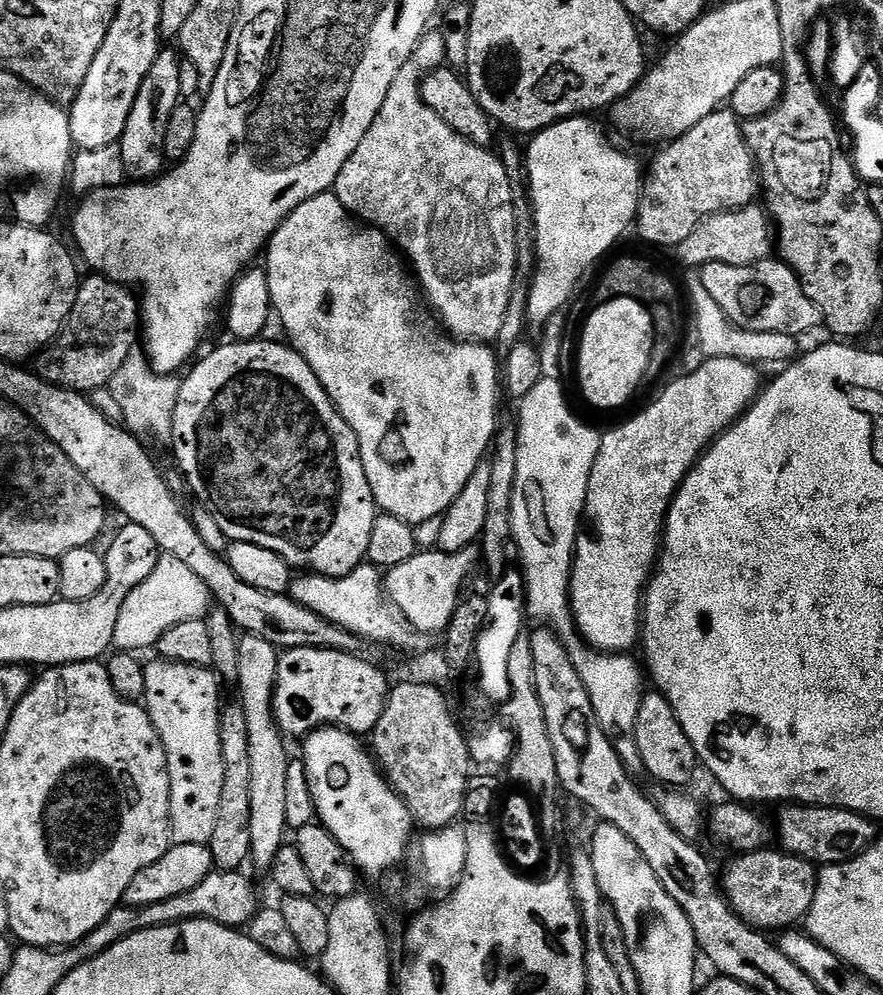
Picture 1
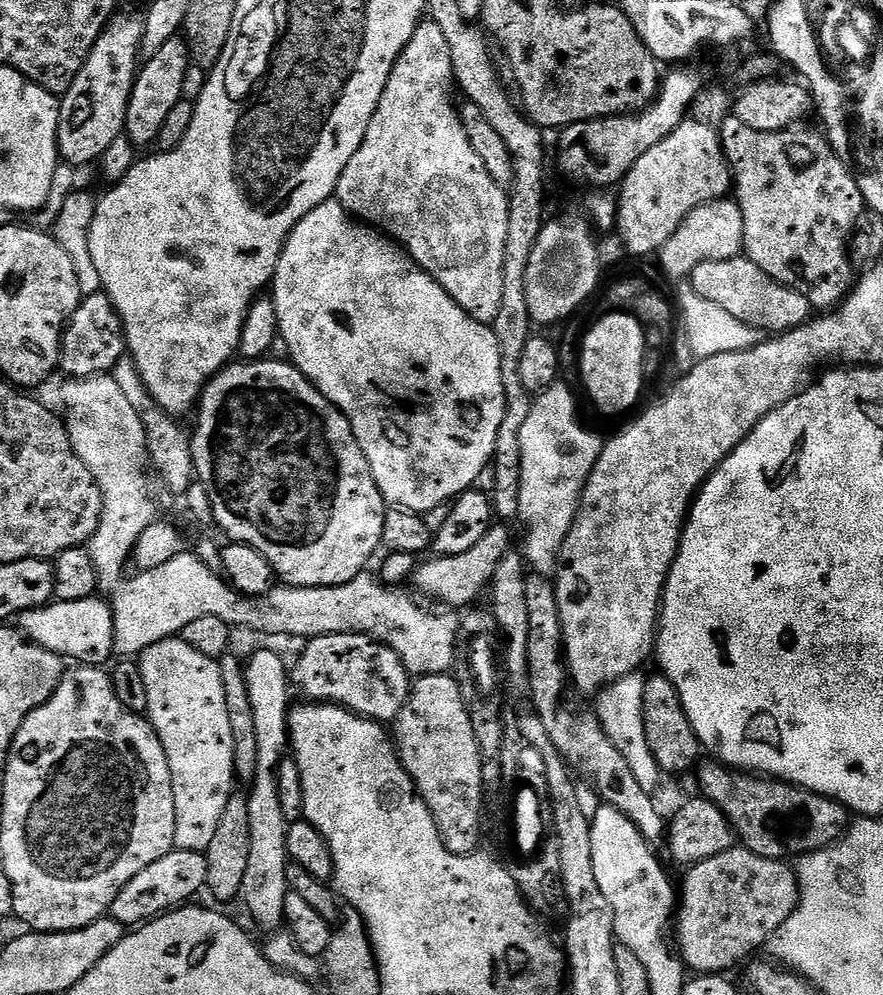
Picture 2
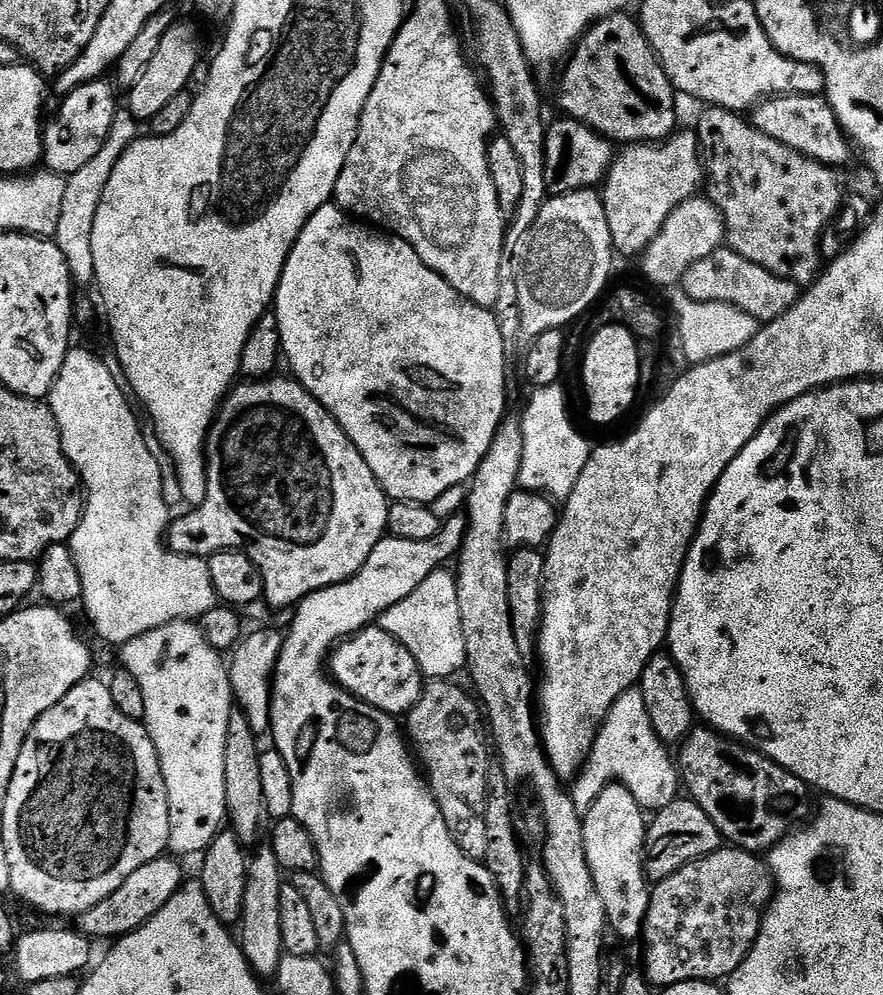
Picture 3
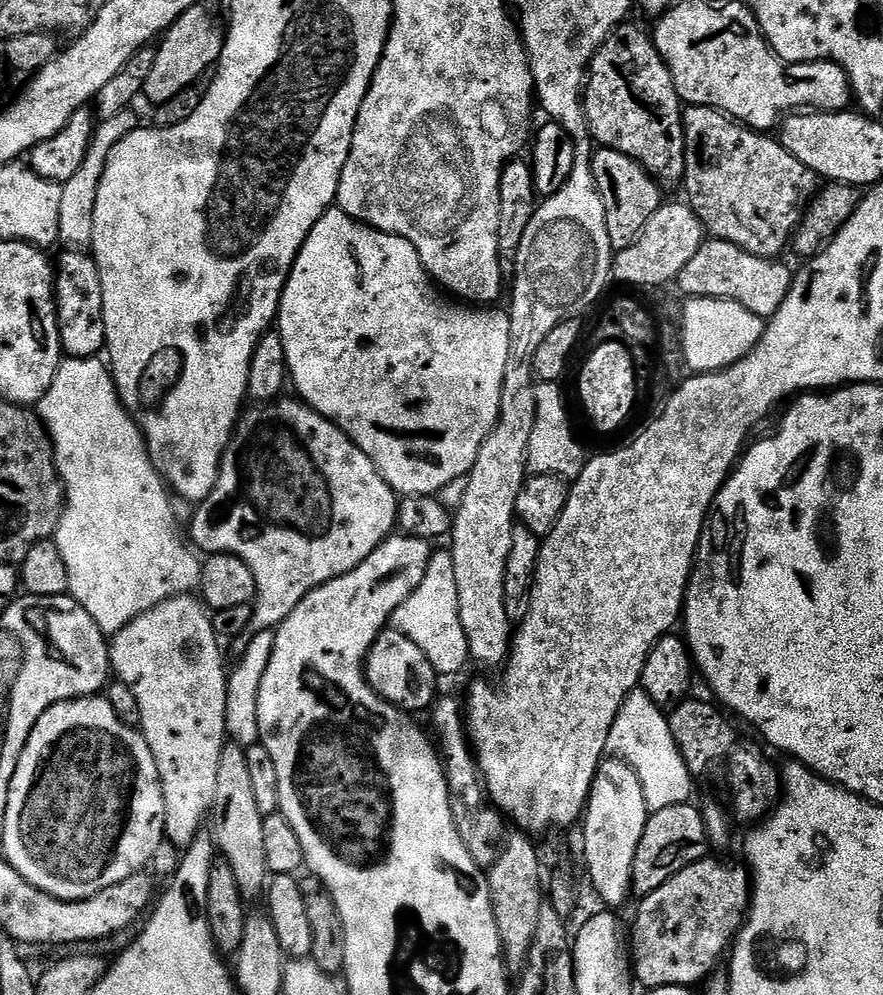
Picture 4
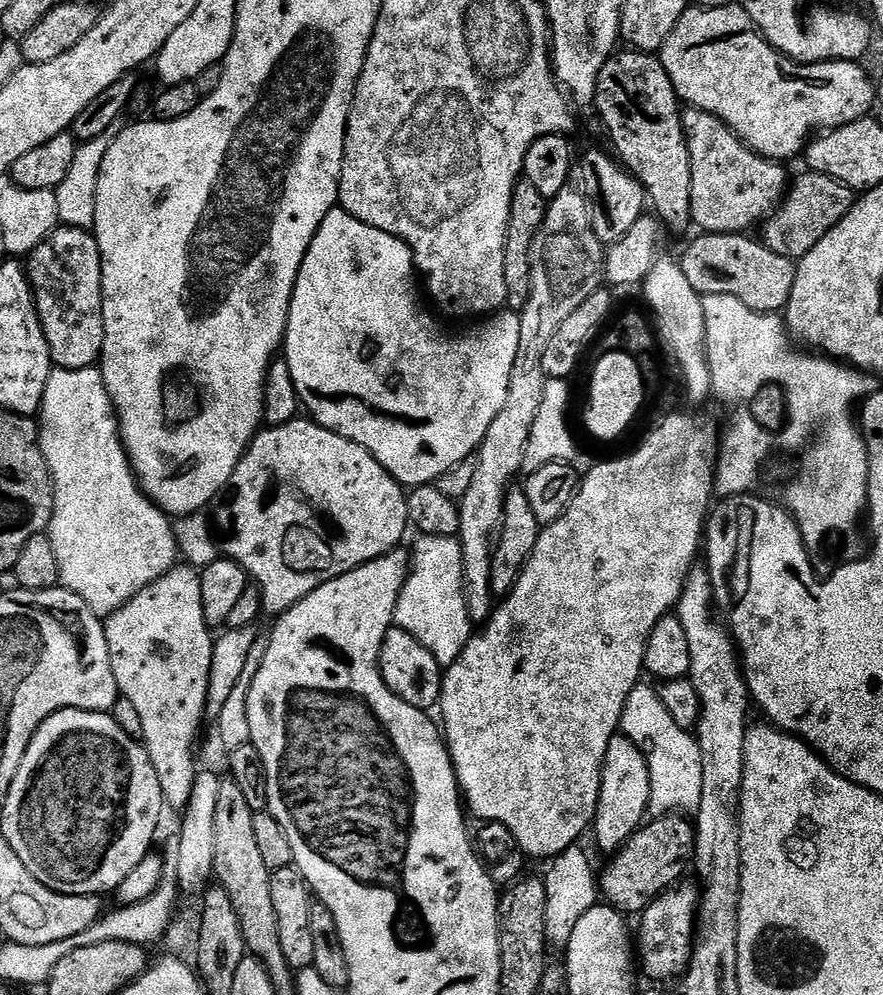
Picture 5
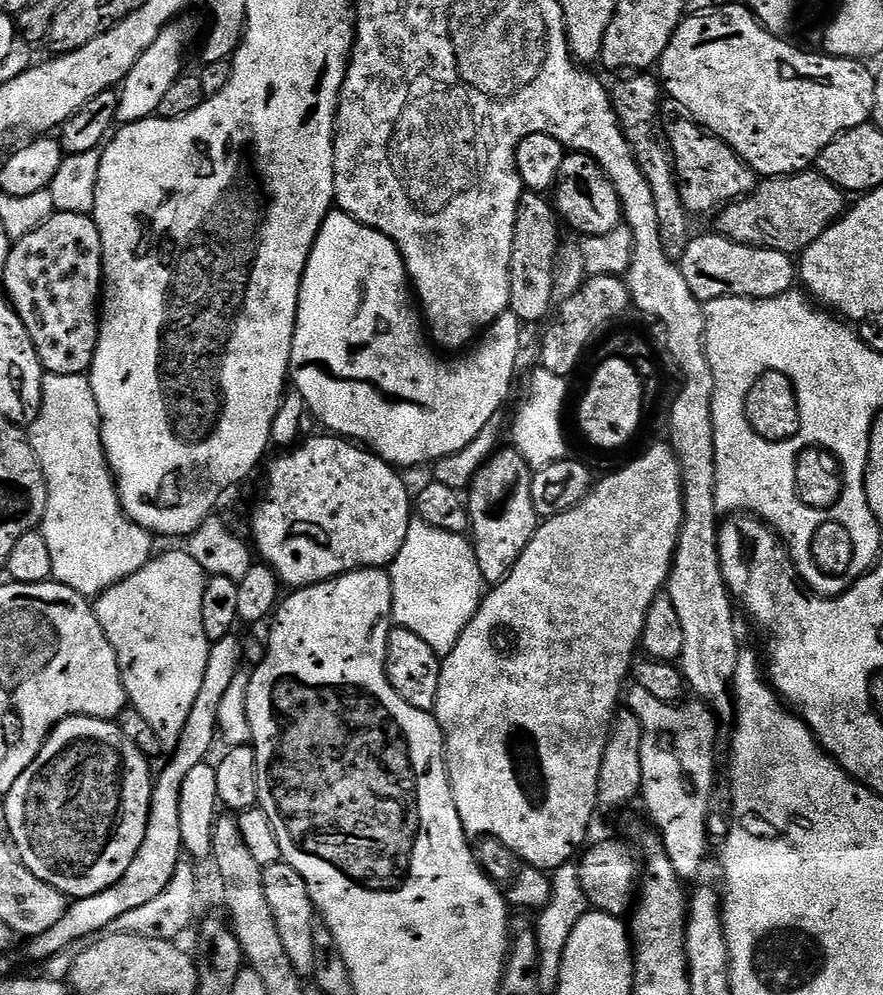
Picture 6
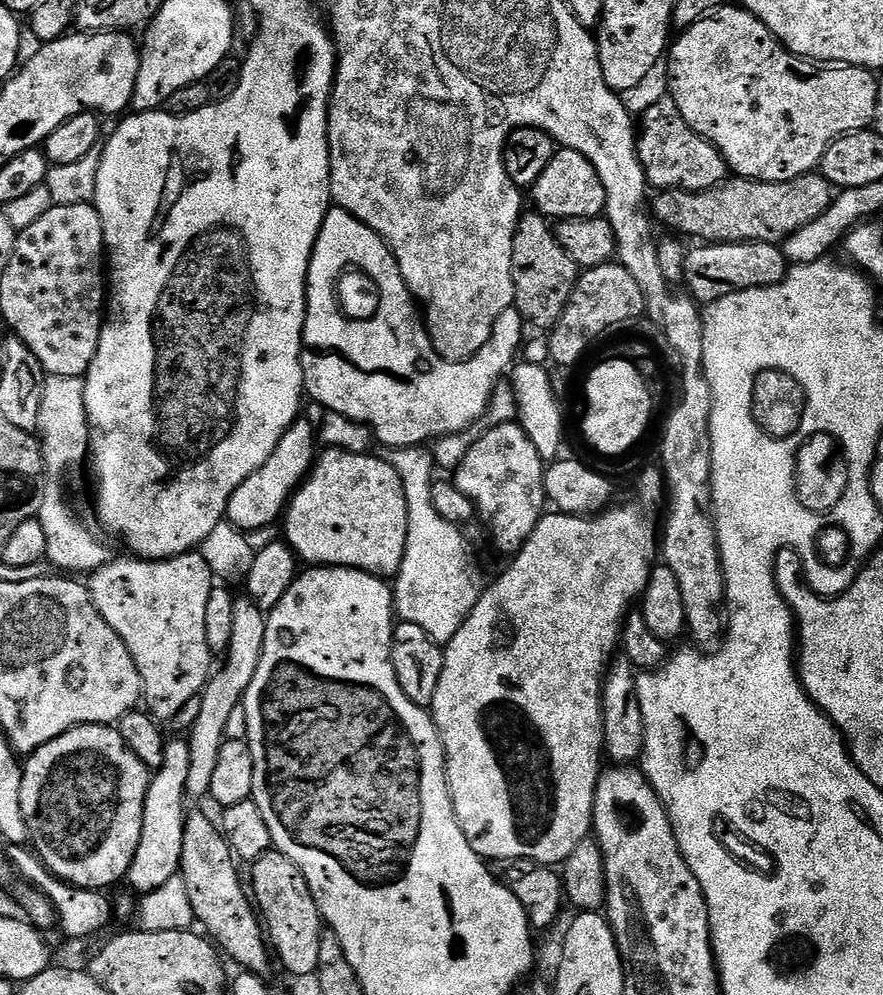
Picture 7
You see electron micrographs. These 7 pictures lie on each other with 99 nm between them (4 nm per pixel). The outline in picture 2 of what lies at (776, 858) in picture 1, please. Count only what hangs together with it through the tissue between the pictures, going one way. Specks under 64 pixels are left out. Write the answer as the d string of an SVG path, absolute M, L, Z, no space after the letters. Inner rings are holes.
M733 846L722 854L693 864L687 872L682 890L678 892L674 942L678 944L676 950L685 967L689 971L694 970L696 974L724 974L744 958L749 959L754 950L767 945L773 933L793 913L800 900L800 885L795 869L787 861L762 858L743 846Z

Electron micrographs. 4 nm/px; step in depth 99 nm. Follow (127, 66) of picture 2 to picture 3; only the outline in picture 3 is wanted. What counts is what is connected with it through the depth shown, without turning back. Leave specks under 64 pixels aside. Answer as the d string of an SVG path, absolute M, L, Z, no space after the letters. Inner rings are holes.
M107 79L91 80L89 84L78 86L63 97L60 109L52 121L47 121L43 129L44 155L42 164L49 172L62 177L73 176L98 150L102 150L102 142L106 142L106 134L110 134L110 126L114 122L118 105L116 105L117 89Z

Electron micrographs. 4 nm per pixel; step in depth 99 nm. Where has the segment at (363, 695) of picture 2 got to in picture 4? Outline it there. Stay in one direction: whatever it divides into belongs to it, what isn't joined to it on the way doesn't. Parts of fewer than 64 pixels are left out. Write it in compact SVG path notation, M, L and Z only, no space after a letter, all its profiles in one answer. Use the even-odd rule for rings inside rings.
M391 626L380 633L379 638L373 642L372 649L368 651L368 659L364 662L364 676L368 679L368 685L383 700L408 714L417 714L416 712L422 711L423 708L424 711L431 709L438 696L438 691L436 692L438 674L434 670L434 666L430 666L430 658L426 658L426 654L422 654L422 650L418 650L418 646L414 646L414 642L410 642L410 638L406 638L406 634L396 631Z

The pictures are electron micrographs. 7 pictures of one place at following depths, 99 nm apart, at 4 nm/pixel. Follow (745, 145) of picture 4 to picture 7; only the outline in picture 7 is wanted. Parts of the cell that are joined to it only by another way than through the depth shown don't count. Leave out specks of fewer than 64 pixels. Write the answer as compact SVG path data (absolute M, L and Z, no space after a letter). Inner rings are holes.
M670 94L654 101L645 110L644 117L641 120L639 117L636 149L649 185L662 192L705 192L717 188L730 176L728 163L720 151L689 126L686 118L682 118L682 110L678 110L678 102L674 102Z

